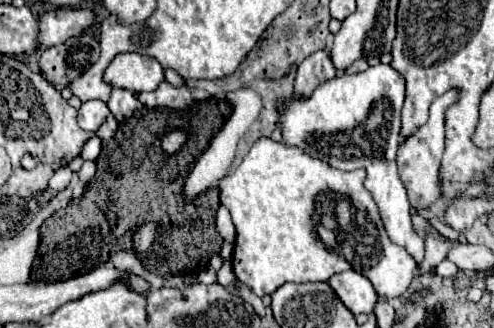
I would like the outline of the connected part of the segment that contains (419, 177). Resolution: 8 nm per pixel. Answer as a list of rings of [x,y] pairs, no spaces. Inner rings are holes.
[[[449,89],[441,97],[437,97],[431,105],[429,119],[425,125],[421,125],[413,135],[409,135],[397,151],[397,165],[401,181],[407,187],[409,203],[415,209],[427,209],[441,197],[441,157],[445,149],[445,111],[459,99],[459,89]]]

